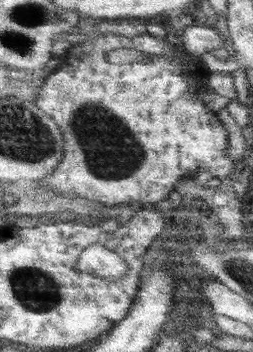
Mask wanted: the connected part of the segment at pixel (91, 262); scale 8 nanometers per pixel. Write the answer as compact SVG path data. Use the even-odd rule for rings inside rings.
M100 243L89 246L81 254L78 268L113 282L125 280L131 272L127 262L117 252L111 251Z

